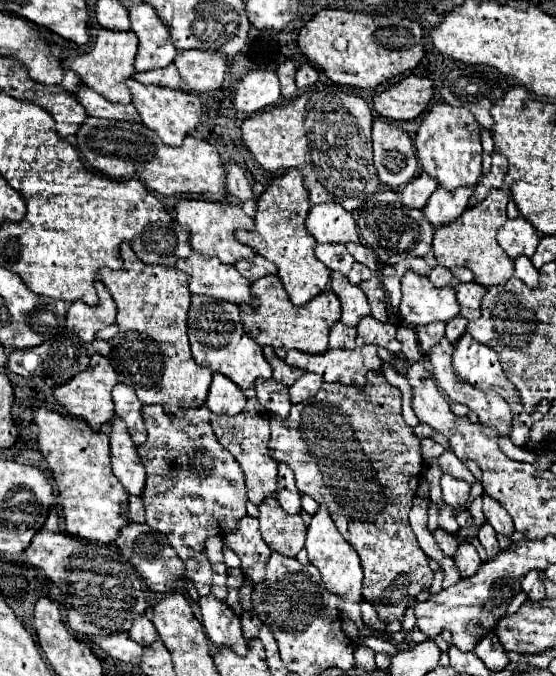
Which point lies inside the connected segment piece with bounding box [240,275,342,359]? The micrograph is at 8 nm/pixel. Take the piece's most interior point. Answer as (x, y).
(276, 322)

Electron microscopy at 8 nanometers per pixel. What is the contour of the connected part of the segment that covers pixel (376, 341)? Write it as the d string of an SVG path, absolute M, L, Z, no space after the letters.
M364 317L358 325L356 345L378 345L386 347L392 353L400 353L400 343L396 341L396 327L392 323L380 323L374 317Z

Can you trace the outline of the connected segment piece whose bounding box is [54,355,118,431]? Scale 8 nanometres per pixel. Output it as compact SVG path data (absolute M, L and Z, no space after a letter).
M100 355L100 363L98 365L90 365L86 371L78 373L74 379L70 379L66 385L60 385L54 389L54 395L58 399L58 403L74 417L84 419L90 429L100 431L102 425L110 423L114 419L114 403L112 403L112 387L118 383L118 375L114 371L114 367L110 365L110 361L106 357Z

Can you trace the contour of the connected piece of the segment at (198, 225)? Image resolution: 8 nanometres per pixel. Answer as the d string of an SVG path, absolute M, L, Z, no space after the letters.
M180 199L178 205L176 205L176 221L182 227L190 229L192 247L202 257L216 257L224 265L234 265L240 259L248 259L250 261L252 257L256 257L254 249L238 243L236 237L234 237L234 233L238 229L246 229L246 231L254 229L254 219L244 215L244 211L238 205L212 203L212 201L200 201L200 199Z

